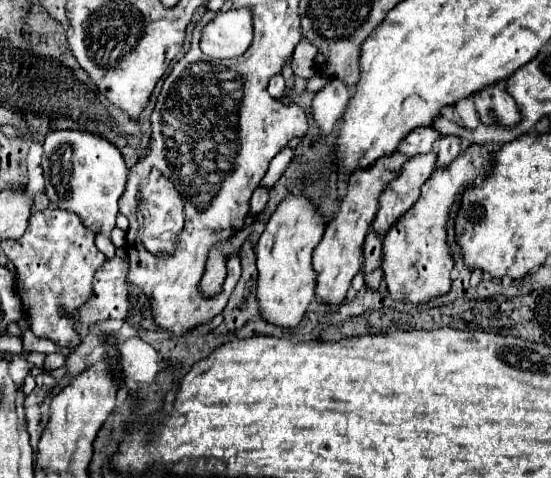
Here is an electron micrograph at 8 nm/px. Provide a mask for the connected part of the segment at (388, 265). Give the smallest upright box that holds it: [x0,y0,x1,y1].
[382,150,492,304]

